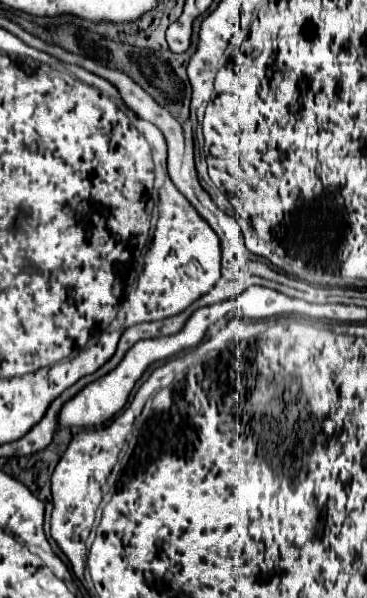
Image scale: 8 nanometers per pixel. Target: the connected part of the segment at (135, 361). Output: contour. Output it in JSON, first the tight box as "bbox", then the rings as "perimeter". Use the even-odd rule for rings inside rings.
{"bbox":[58,298,238,428],"perimeter":[[[234,298],[230,300],[224,300],[224,302],[218,302],[218,304],[212,304],[212,306],[206,306],[206,308],[200,308],[196,310],[188,322],[184,324],[184,328],[172,336],[160,336],[160,338],[150,338],[150,340],[140,340],[136,342],[124,356],[124,360],[106,376],[98,378],[96,382],[90,382],[84,390],[80,390],[74,398],[70,398],[64,406],[62,406],[62,412],[58,414],[58,428],[72,428],[72,426],[80,426],[80,428],[90,428],[90,426],[102,426],[104,422],[108,422],[114,414],[118,414],[136,380],[142,376],[142,372],[152,364],[152,362],[160,362],[160,360],[166,360],[178,352],[182,352],[184,348],[192,348],[196,346],[202,338],[204,338],[204,332],[208,330],[210,324],[214,324],[216,320],[220,320],[222,316],[226,316],[228,312],[234,312],[238,310],[238,302]]]}

